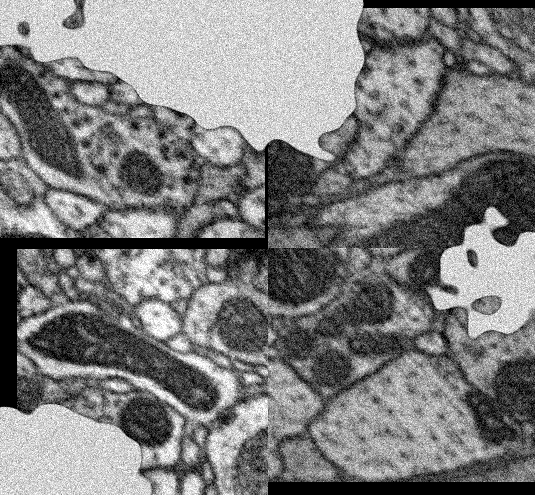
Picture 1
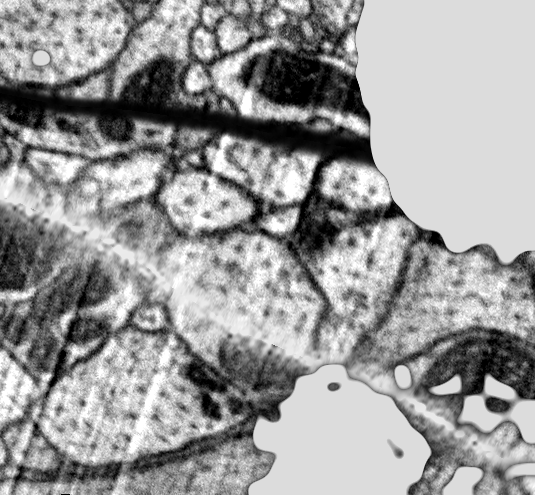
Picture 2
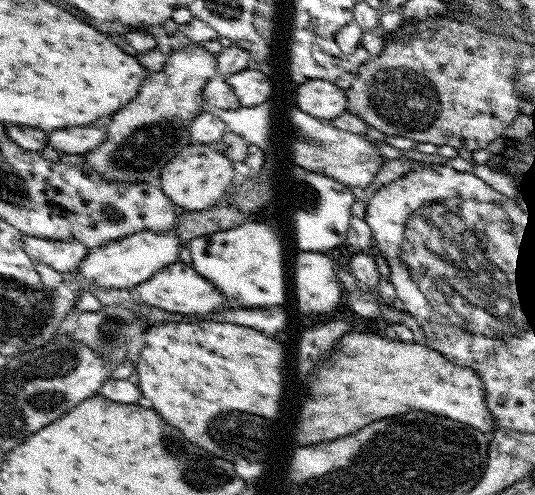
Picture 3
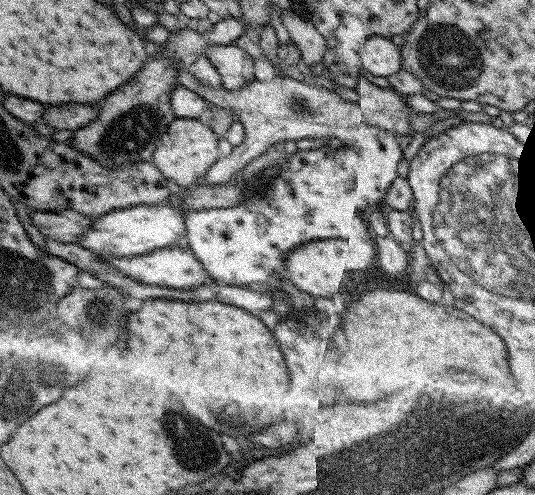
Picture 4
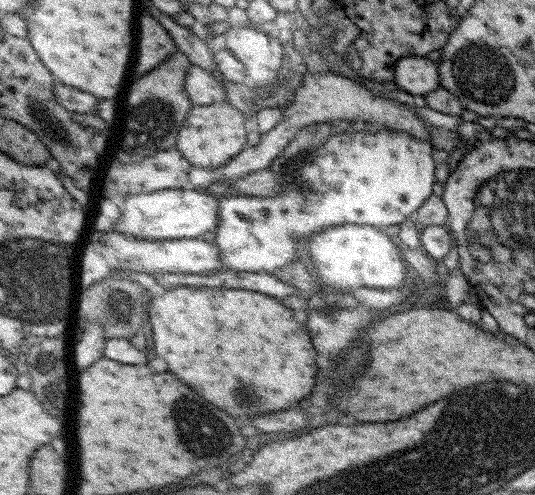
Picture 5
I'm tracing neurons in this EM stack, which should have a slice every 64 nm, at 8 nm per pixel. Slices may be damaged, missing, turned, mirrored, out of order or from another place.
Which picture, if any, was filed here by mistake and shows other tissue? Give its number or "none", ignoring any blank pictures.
none

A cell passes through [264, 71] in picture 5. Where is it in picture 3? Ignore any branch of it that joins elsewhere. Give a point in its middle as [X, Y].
[252, 87]

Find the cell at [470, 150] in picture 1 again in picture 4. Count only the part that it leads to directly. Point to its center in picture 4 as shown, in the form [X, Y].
[391, 336]

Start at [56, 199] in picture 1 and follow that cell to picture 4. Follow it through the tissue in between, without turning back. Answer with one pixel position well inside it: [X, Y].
[68, 227]

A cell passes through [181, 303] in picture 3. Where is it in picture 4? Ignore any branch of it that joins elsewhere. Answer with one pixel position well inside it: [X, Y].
[175, 267]

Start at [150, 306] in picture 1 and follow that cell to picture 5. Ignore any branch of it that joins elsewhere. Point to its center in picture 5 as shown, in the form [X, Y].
[416, 76]

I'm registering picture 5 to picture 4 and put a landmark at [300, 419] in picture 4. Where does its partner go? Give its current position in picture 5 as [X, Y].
[318, 408]

